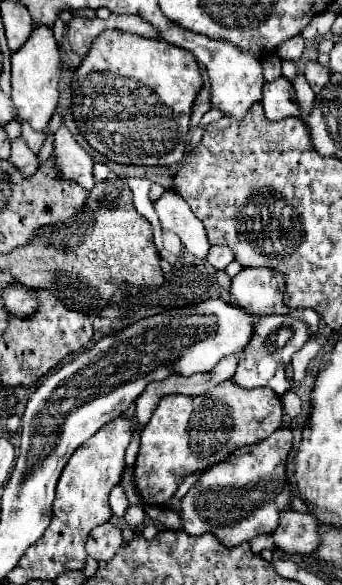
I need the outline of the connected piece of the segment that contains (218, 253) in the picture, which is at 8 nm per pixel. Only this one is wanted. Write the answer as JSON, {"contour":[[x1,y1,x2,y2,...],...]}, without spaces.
{"contour":[[215,245,215,247,211,247,209,257,207,257,207,261,209,261,215,269,225,269,233,259,235,259,235,257,233,257,233,251,227,249,225,245]]}

